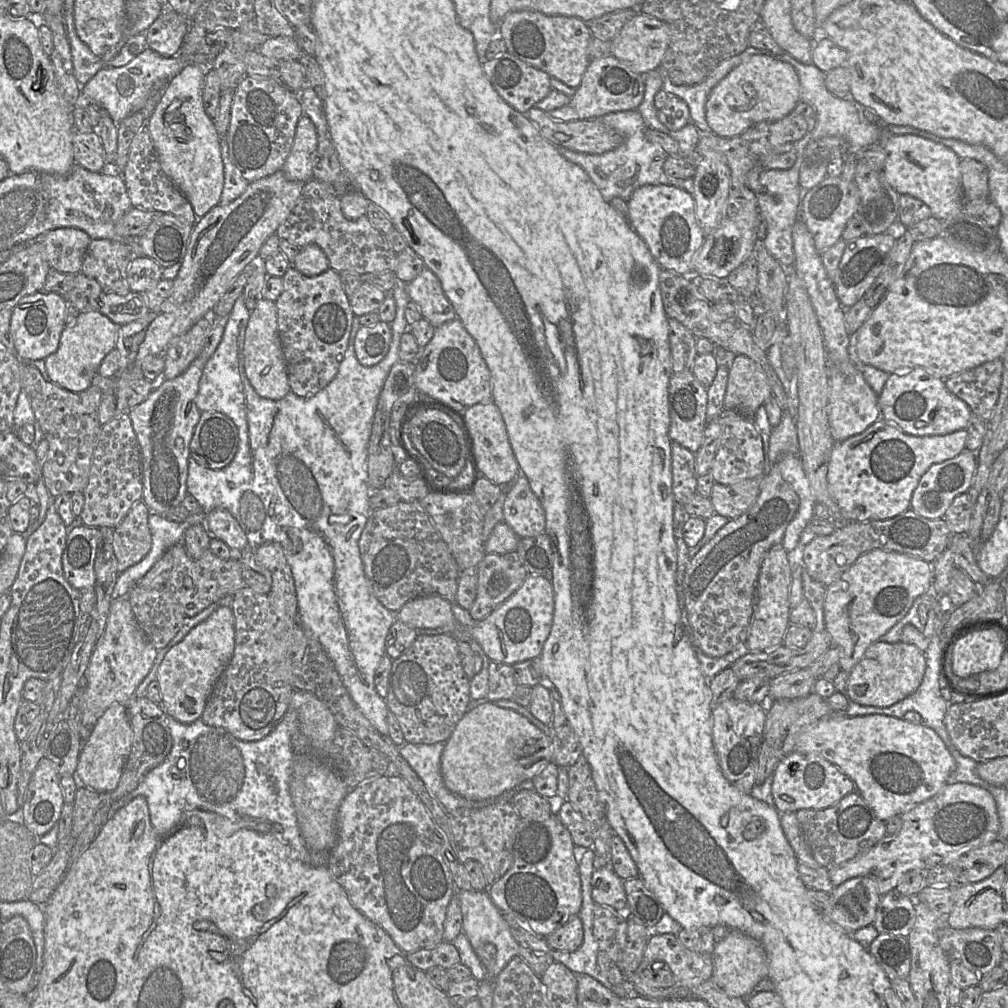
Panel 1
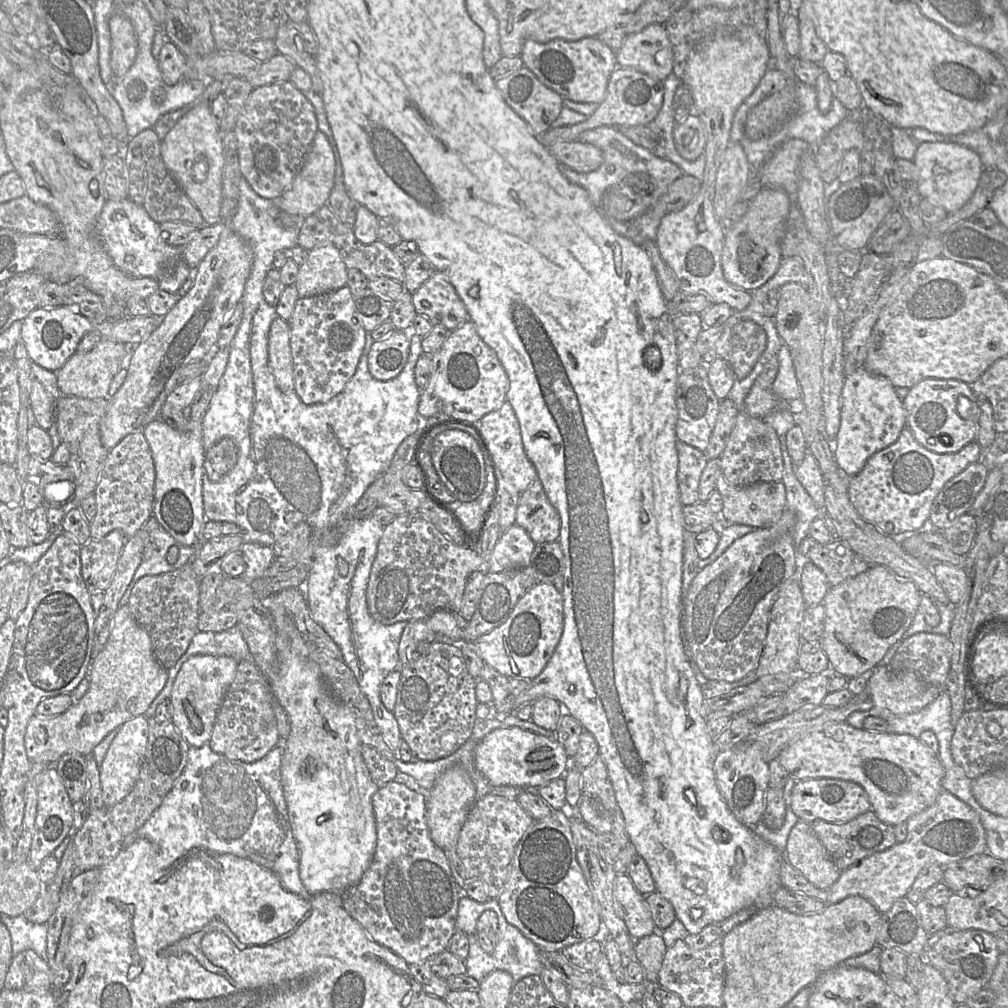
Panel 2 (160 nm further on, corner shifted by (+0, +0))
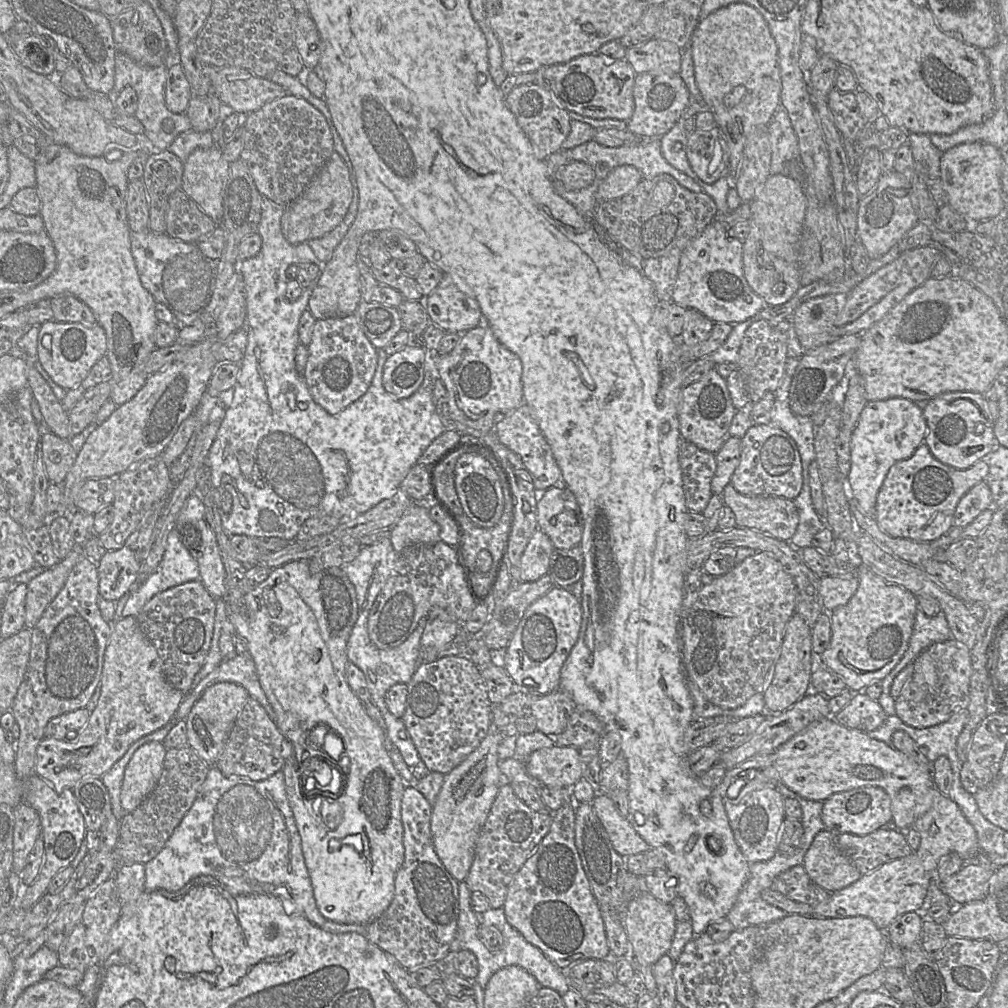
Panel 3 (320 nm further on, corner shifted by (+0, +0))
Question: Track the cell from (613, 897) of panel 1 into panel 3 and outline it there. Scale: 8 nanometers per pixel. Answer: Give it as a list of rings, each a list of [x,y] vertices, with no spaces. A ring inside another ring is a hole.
[[[642,892],[630,900],[624,911],[620,911],[621,921],[628,936],[632,954],[643,964],[652,966],[663,955],[668,954],[676,928],[675,913],[669,903],[663,903],[649,892]]]

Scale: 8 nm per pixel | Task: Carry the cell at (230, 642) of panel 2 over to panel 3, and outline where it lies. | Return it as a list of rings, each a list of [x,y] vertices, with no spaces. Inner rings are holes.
[[[249,652],[237,654],[234,658],[222,661],[221,664],[193,688],[193,694],[201,696],[204,689],[218,682],[238,684],[257,700],[275,722],[275,713],[269,703],[258,679],[255,663]]]

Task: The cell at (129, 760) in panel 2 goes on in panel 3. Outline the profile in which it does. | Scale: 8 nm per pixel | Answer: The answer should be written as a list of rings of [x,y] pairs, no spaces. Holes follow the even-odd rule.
[[[158,741],[147,742],[133,753],[124,771],[120,794],[122,808],[127,813],[134,811],[157,785],[162,773],[165,754],[163,742]]]

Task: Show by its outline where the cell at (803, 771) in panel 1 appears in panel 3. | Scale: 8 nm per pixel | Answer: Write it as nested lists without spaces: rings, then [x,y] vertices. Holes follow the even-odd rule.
[[[864,786],[831,795],[823,802],[821,819],[825,830],[867,835],[892,824],[891,799],[881,788]]]

